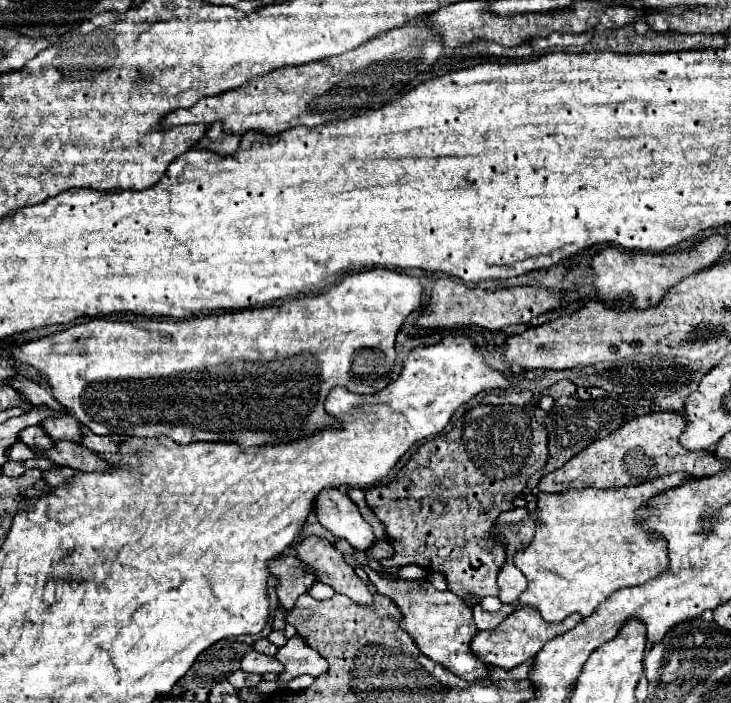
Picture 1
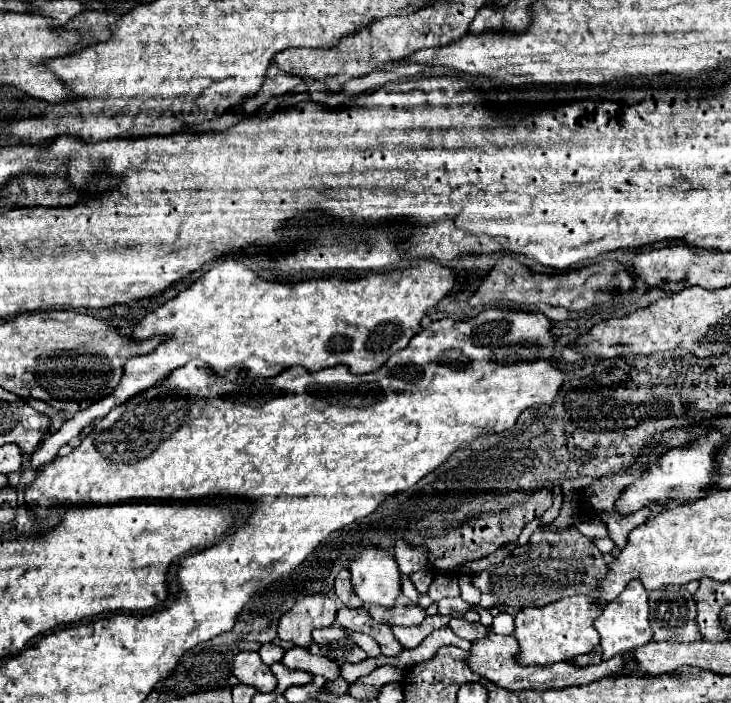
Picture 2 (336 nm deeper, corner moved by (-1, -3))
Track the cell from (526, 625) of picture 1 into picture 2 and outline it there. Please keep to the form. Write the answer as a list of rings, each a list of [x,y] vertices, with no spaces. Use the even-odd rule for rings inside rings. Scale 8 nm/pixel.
[[[591,595],[565,597],[555,603],[523,609],[515,617],[515,639],[519,641],[519,661],[523,665],[551,665],[557,661],[571,661],[577,655],[591,653],[599,645],[599,633],[593,621],[603,613],[603,603]]]

